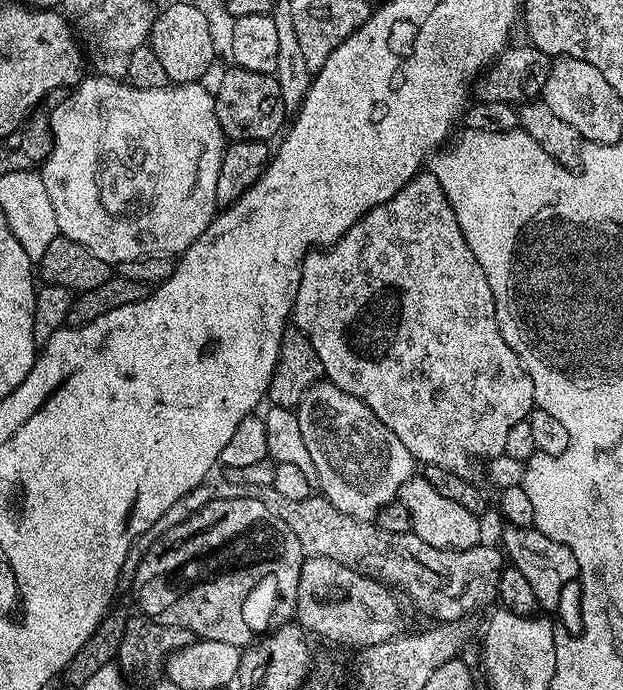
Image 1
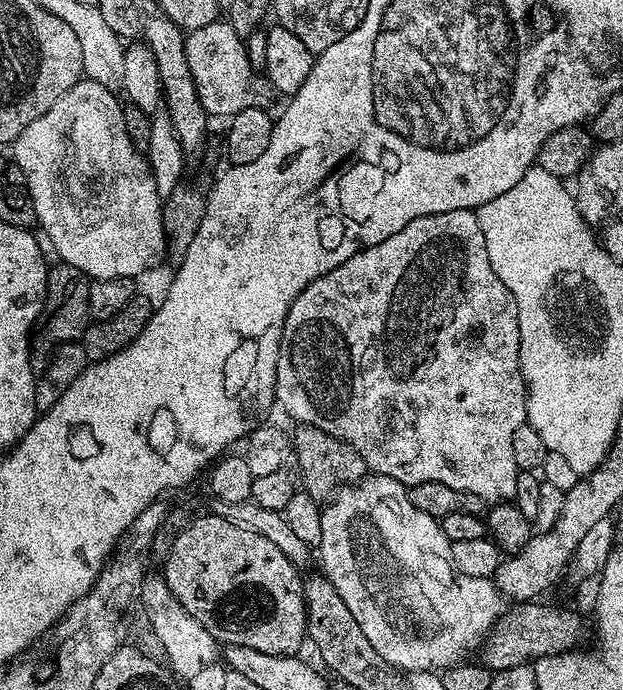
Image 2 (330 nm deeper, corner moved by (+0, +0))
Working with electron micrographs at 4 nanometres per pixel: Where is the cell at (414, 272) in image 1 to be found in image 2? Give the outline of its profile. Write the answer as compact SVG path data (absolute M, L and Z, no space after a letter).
M471 208L446 210L442 214L426 214L422 218L414 218L414 222L402 226L402 230L398 230L398 234L390 234L390 238L386 238L386 242L378 242L374 246L364 248L358 254L351 256L346 262L342 262L342 266L338 266L334 270L322 274L314 282L310 282L310 286L306 286L294 298L294 302L286 314L280 353L278 354L278 366L276 367L275 403L279 407L281 404L296 419L295 423L297 425L309 424L318 430L326 430L326 434L334 434L334 438L345 440L351 448L358 450L358 454L362 454L362 458L368 463L369 469L377 476L389 476L406 486L433 480L434 482L442 482L446 486L454 486L454 490L466 490L470 494L478 494L478 498L482 498L486 502L511 501L516 494L516 477L518 475L518 469L514 462L514 430L518 430L518 426L525 424L528 418L528 390L524 386L524 376L520 373L518 306L514 302L514 294L510 294L510 290L506 290L506 286L498 278L498 274L494 274L494 266L490 266L490 254L486 254L486 238L482 238L482 226L478 222L476 212Z

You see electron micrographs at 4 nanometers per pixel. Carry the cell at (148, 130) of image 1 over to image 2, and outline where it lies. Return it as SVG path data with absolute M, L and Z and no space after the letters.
M81 78L73 88L66 90L66 94L62 94L62 98L58 98L58 102L54 102L54 106L50 106L50 110L46 110L46 114L34 118L34 122L30 122L30 126L26 126L26 130L22 130L22 134L18 134L18 138L13 140L10 145L11 159L16 161L28 183L30 198L34 202L36 211L36 224L50 238L53 253L63 263L82 270L84 275L92 280L128 280L133 278L132 276L140 276L147 268L154 267L159 260L162 260L166 252L164 208L162 207L162 198L154 186L152 167L149 166L145 153L136 148L134 142L130 140L126 124L123 121L121 97L119 95L116 97L112 92L115 91L107 84L99 84L93 80Z

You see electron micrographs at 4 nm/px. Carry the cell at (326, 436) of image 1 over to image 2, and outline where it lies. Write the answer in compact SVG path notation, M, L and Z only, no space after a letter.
M368 474L354 484L340 485L332 493L322 508L322 542L318 545L318 552L320 552L320 564L324 567L323 575L349 608L350 614L361 627L362 634L366 636L366 641L370 642L370 646L374 648L385 665L396 670L405 668L405 673L408 674L436 672L451 668L461 658L467 657L464 655L472 648L471 640L478 639L477 641L479 641L481 638L487 637L506 611L506 601L491 579L466 578L457 572L456 567L452 564L452 541L446 538L446 534L442 534L439 519L430 514L422 514L422 510L418 510L418 506L414 506L414 502L410 502L406 485L389 476Z

